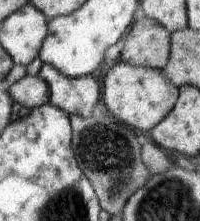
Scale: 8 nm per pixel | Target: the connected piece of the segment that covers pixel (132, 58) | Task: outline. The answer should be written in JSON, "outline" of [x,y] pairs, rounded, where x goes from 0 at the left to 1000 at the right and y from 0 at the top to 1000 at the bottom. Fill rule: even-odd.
{"outline":[[[685,81],[625,172],[600,258],[610,281],[815,312],[845,253],[850,149],[755,81]]]}

